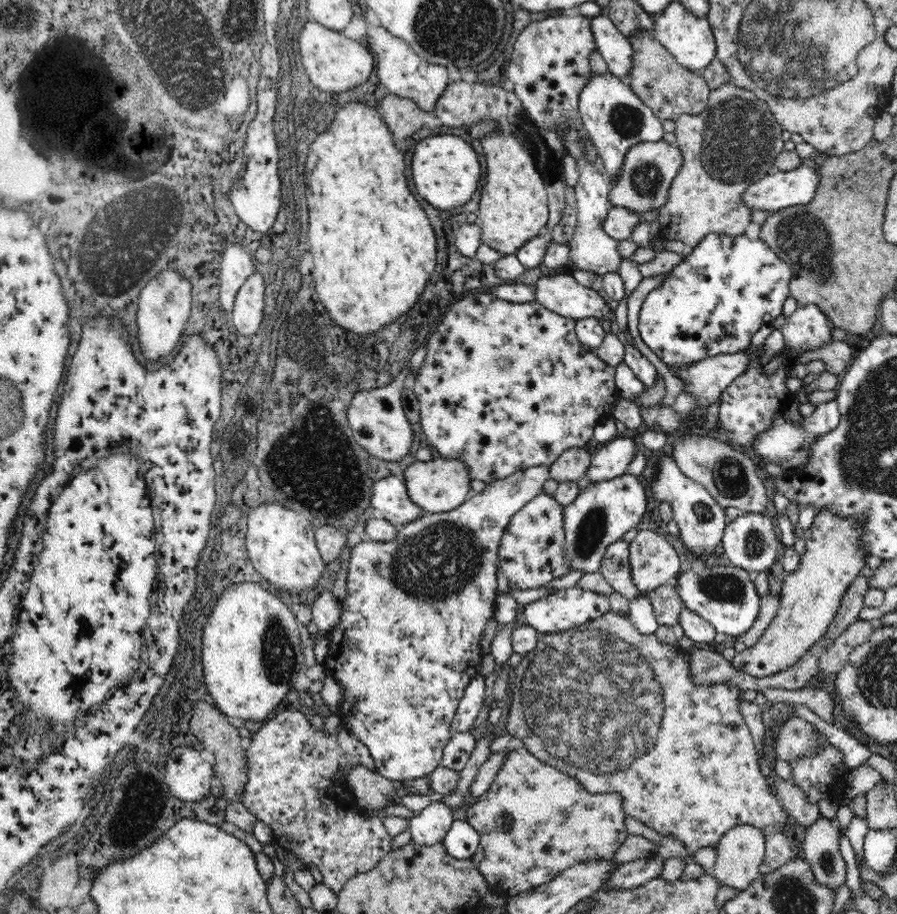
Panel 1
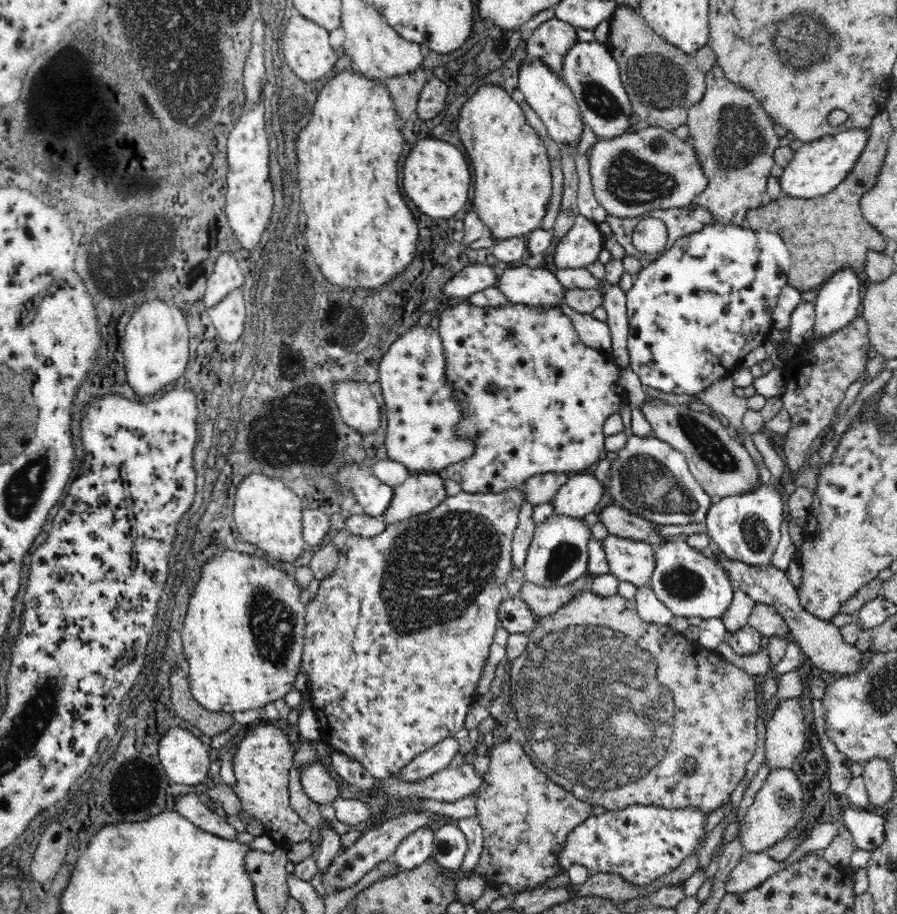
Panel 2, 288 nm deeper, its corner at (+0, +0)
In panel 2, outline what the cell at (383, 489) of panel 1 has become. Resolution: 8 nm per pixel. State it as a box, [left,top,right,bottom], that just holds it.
[334,462,394,518]

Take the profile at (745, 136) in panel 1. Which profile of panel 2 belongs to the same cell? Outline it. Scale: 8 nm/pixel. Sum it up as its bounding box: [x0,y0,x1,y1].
[686,64,780,226]

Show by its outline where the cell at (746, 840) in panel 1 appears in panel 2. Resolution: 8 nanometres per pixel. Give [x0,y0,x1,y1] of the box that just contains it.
[740,768,802,854]

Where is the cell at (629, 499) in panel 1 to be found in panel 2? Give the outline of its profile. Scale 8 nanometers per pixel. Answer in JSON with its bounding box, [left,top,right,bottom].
[522,514,594,588]

